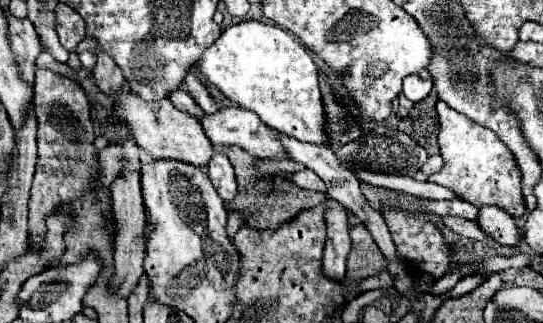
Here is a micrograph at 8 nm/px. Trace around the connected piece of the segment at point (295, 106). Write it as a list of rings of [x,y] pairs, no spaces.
[[[257,20],[233,24],[205,50],[199,70],[227,98],[255,112],[267,126],[303,142],[327,144],[319,70],[311,54],[287,30]]]

